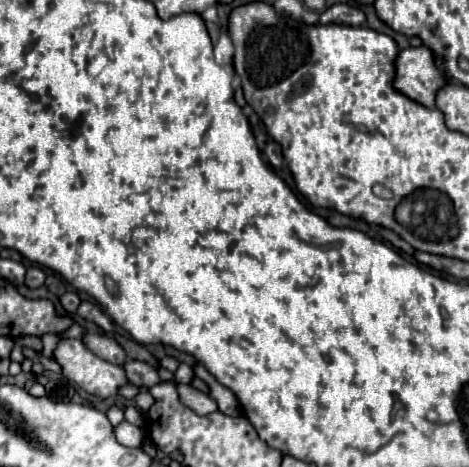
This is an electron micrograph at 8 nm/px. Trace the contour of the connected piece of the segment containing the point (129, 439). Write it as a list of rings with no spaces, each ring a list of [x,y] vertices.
[[[122,420],[118,426],[114,426],[114,434],[116,434],[118,442],[122,442],[128,448],[140,448],[144,442],[142,428],[138,428],[126,420]]]

